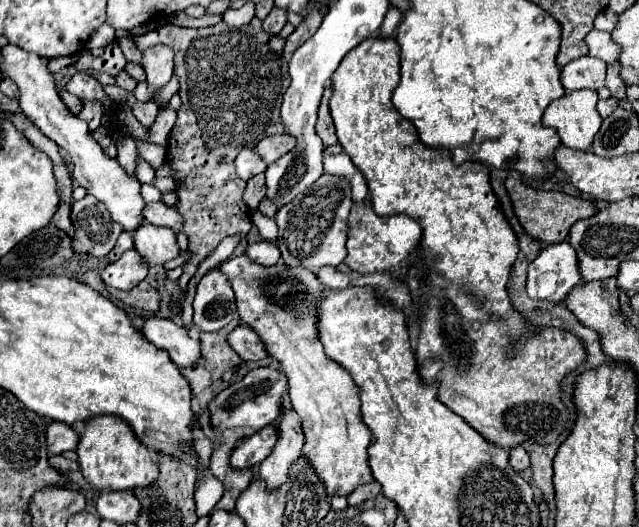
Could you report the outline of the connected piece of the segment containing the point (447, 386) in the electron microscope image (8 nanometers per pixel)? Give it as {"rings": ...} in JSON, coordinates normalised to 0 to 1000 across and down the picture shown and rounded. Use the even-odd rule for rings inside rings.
{"rings":[[[582,68],[582,72],[573,72],[570,80],[563,80],[563,87],[557,87],[557,95],[548,95],[538,114],[532,118],[532,125],[526,129],[526,137],[520,140],[520,186],[516,186],[516,216],[523,224],[523,239],[526,239],[526,258],[529,258],[529,269],[532,277],[548,292],[551,307],[557,311],[557,319],[570,330],[570,338],[576,342],[576,357],[579,357],[579,380],[582,380],[582,391],[585,391],[585,402],[595,406],[595,410],[610,410],[610,406],[623,406],[623,402],[635,402],[638,410],[645,410],[657,429],[660,429],[660,463],[657,463],[657,478],[670,490],[676,490],[676,505],[660,505],[660,509],[645,509],[645,516],[635,524],[635,539],[638,546],[645,550],[645,562],[657,569],[657,581],[660,581],[660,600],[657,600],[657,638],[654,638],[654,660],[660,664],[670,664],[676,668],[682,679],[692,683],[695,698],[685,706],[682,721],[685,721],[685,759],[692,767],[698,767],[707,782],[714,782],[717,789],[723,789],[729,797],[732,808],[739,808],[757,835],[764,835],[767,843],[776,843],[789,854],[798,854],[811,843],[817,846],[829,846],[836,839],[842,843],[861,843],[867,839],[879,816],[886,812],[886,801],[889,801],[889,786],[886,786],[886,774],[883,767],[876,763],[876,721],[892,706],[898,702],[905,691],[914,687],[914,660],[908,657],[908,645],[889,630],[889,626],[879,626],[879,622],[854,622],[842,634],[833,634],[829,630],[829,619],[823,615],[823,607],[817,607],[804,588],[801,588],[801,577],[798,577],[798,565],[795,565],[795,554],[792,554],[792,539],[795,539],[795,528],[798,528],[798,512],[801,512],[801,501],[811,486],[811,452],[804,444],[804,436],[795,429],[779,383],[776,383],[776,372],[770,368],[770,357],[767,357],[767,338],[764,338],[764,319],[757,311],[748,311],[748,307],[726,307],[723,315],[714,315],[707,307],[707,296],[701,285],[682,285],[682,281],[670,281],[657,269],[654,262],[654,250],[651,243],[623,216],[623,209],[617,205],[613,197],[613,175],[617,167],[623,163],[623,83],[613,68],[601,72],[601,68]],[[798,638],[808,638],[808,641],[817,641],[817,653],[820,660],[814,668],[795,668],[795,641]]]}

